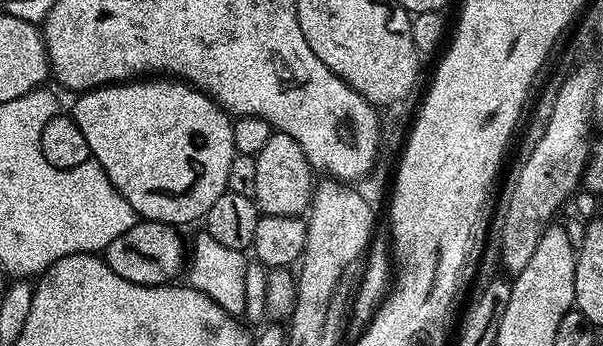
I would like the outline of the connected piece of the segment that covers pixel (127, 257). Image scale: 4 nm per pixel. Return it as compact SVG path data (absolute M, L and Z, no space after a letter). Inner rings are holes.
M137 219L126 234L118 234L118 238L104 249L104 261L114 274L118 274L118 278L126 278L126 282L167 284L175 281L186 264L186 244L184 248L184 240L176 232L179 231L173 225L163 224L160 220Z

